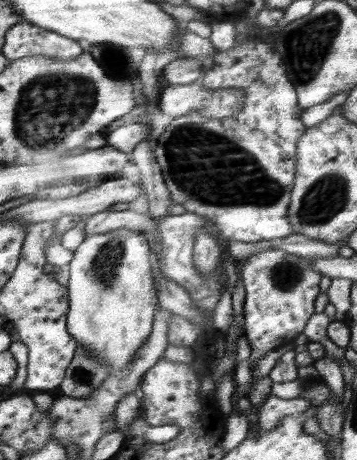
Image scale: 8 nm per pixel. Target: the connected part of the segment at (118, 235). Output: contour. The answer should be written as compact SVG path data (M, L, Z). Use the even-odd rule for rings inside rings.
M121 228L105 234L87 235L74 251L69 264L67 331L77 344L87 347L95 359L99 359L103 365L109 363L111 375L121 372L125 365L132 364L133 357L141 350L141 345L145 344L145 340L152 334L151 322L159 294L149 256L151 244L148 237L141 231Z

